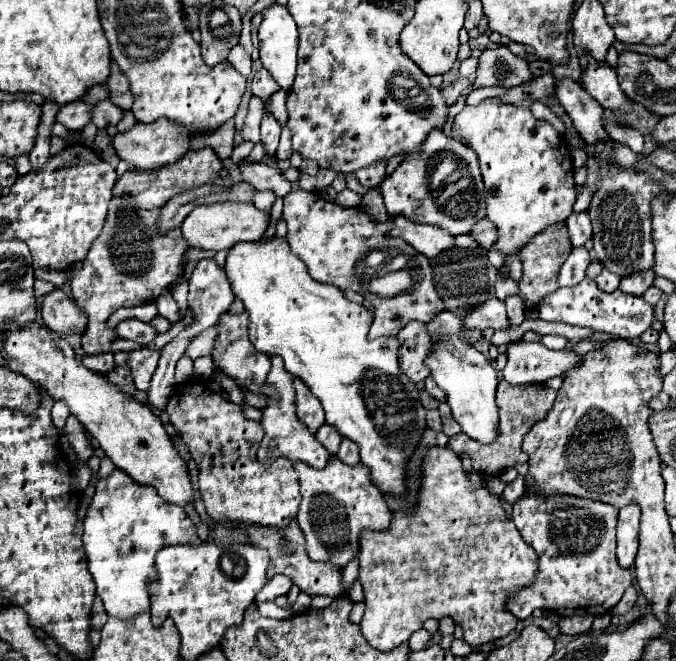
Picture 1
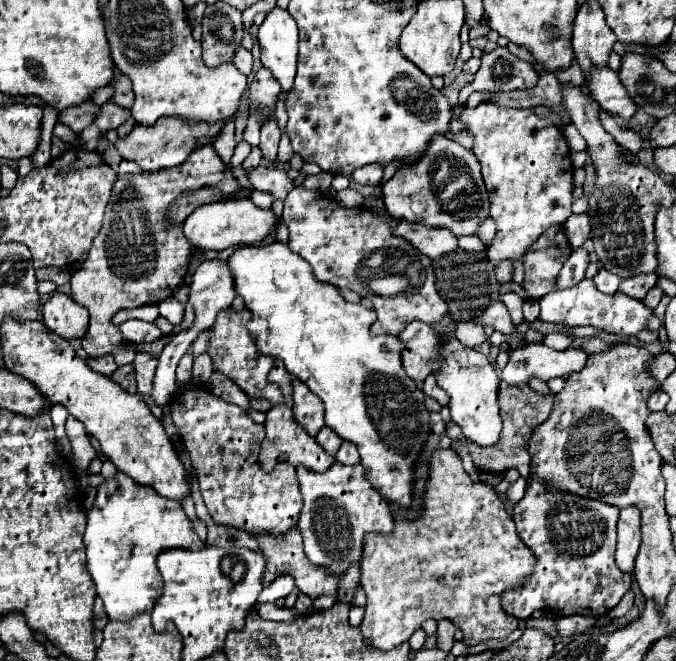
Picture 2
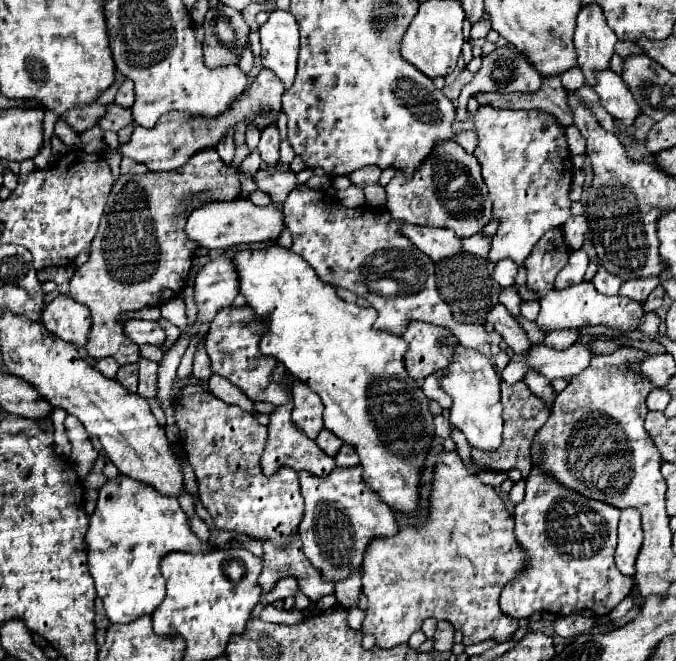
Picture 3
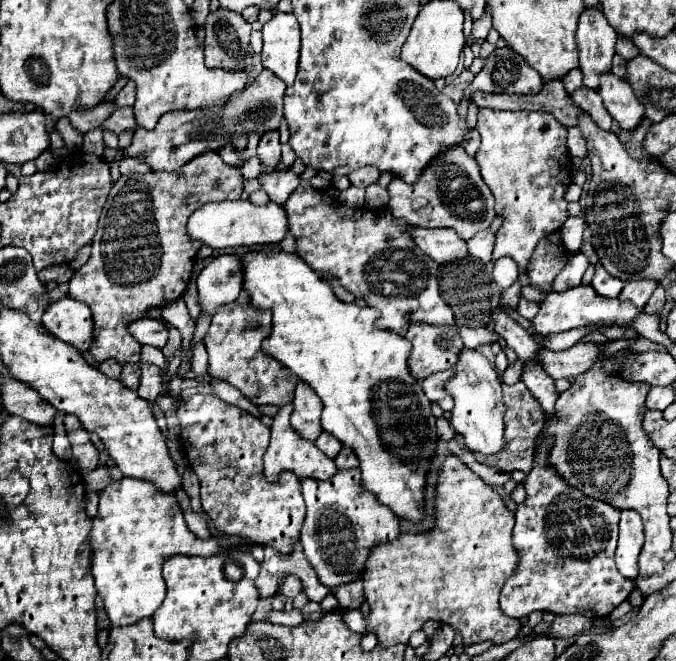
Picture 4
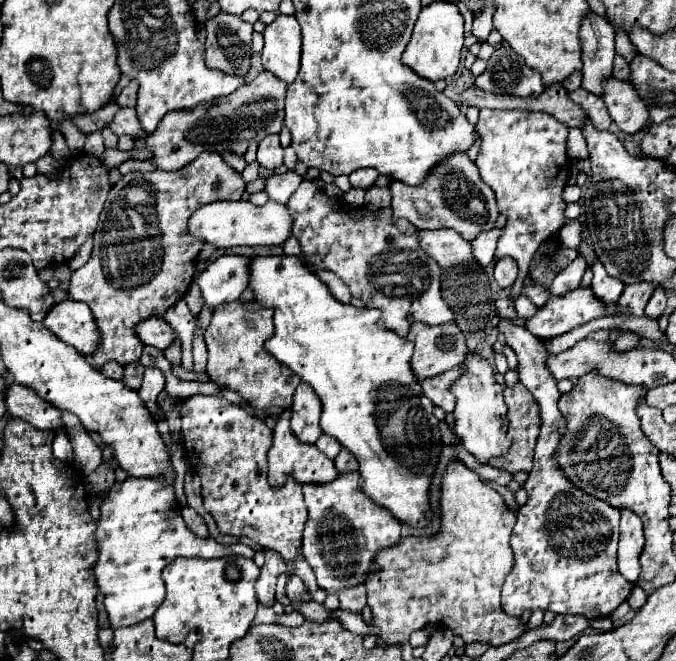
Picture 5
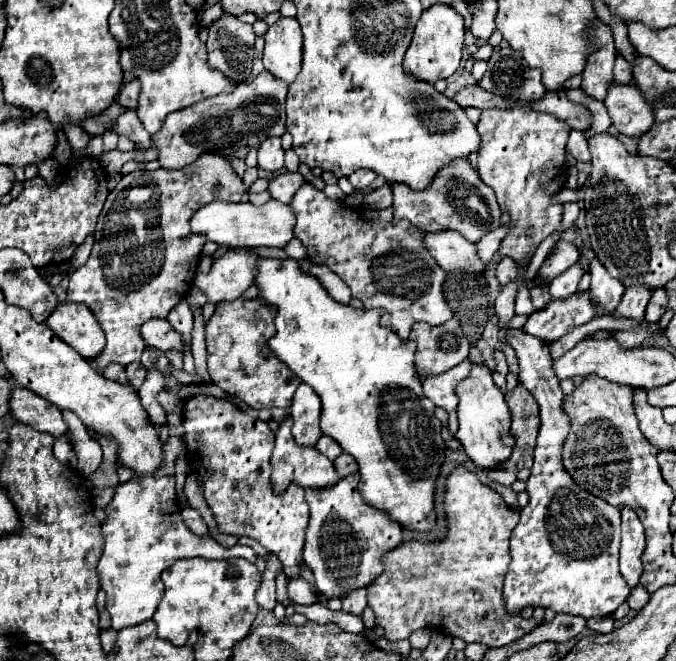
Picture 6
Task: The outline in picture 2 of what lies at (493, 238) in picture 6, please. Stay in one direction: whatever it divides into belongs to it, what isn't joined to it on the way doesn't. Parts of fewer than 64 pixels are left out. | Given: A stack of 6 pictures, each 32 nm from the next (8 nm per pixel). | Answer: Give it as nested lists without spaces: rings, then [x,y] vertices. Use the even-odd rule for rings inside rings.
[[[476,234],[474,236],[462,236],[460,238],[460,248],[468,250],[468,252],[486,252],[486,242],[482,242]]]

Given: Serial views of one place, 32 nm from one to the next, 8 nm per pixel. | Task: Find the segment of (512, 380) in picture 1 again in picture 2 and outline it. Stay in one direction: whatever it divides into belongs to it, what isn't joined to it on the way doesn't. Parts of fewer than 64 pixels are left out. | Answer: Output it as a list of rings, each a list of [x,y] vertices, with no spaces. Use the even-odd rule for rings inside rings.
[[[528,344],[518,350],[510,350],[510,362],[502,370],[502,380],[508,384],[528,382],[532,376],[542,380],[566,378],[572,372],[580,372],[588,360],[588,352],[570,346],[562,352],[544,344]]]

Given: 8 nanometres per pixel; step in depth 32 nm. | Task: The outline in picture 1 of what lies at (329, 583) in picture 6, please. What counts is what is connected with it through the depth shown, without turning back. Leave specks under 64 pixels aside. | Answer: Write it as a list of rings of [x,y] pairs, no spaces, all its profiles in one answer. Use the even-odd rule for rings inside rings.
[[[334,456],[324,470],[308,468],[302,462],[296,462],[294,468],[298,472],[302,492],[298,526],[304,532],[308,556],[312,556],[312,560],[336,564],[336,568],[344,570],[350,560],[358,558],[360,534],[364,530],[388,530],[392,512],[380,490],[370,482],[370,474],[364,464],[348,466]]]

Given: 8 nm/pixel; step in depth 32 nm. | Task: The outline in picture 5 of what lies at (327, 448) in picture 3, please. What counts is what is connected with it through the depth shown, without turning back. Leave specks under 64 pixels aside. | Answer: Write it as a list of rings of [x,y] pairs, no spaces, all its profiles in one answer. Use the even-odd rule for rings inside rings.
[[[322,434],[322,436],[318,438],[316,448],[318,448],[320,452],[324,452],[330,460],[334,460],[334,458],[340,454],[340,450],[342,450],[342,446],[340,446],[332,436],[328,436],[328,434]]]

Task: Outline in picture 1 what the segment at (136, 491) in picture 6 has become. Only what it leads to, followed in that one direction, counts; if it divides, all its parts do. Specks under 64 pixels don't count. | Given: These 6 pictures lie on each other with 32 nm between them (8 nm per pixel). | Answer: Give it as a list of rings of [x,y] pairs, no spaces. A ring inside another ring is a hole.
[[[120,470],[110,478],[98,480],[94,500],[84,518],[82,540],[88,570],[96,582],[96,594],[102,598],[108,616],[120,620],[150,610],[148,580],[156,580],[154,556],[160,548],[172,544],[202,544],[194,522],[182,506],[160,500],[152,486],[142,486]]]

